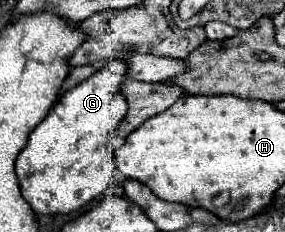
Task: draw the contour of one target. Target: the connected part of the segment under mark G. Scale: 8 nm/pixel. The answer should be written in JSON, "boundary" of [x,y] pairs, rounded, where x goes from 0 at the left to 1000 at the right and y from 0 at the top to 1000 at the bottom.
{"boundary":[[[386,259],[309,345],[232,388],[175,491],[112,560],[98,621],[63,664],[56,750],[77,845],[126,922],[281,905],[396,802],[407,707],[386,603],[449,483],[442,422],[428,422],[442,302],[435,259]]]}

